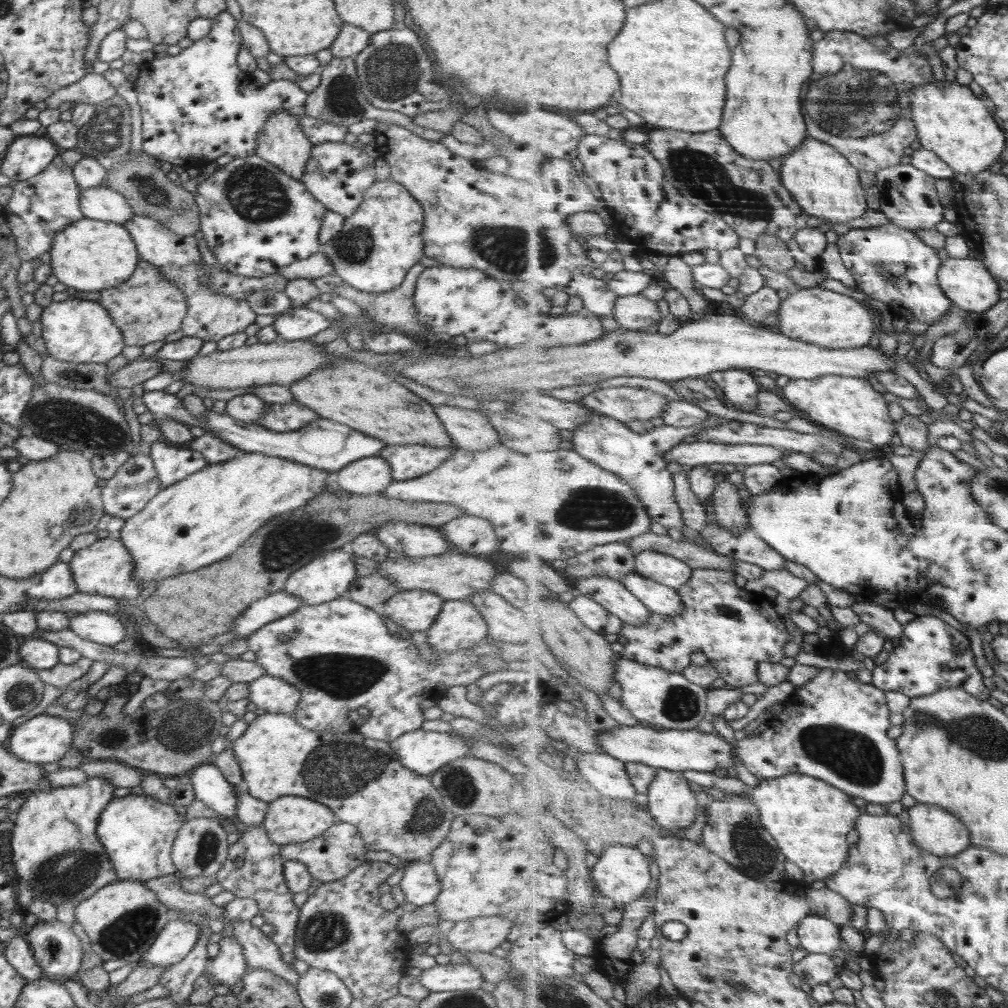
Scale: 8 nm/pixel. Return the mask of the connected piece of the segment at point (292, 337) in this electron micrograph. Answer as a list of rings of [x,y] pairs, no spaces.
[[[295,305],[275,315],[271,324],[283,341],[308,340],[331,327],[330,319],[305,305]]]

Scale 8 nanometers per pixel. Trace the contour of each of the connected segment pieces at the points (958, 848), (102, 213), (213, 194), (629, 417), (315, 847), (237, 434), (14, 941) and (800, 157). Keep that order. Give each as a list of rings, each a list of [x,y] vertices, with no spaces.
[[[918,802],[908,811],[915,840],[926,851],[953,857],[973,846],[972,830],[950,809]]]
[[[102,185],[81,189],[79,204],[82,215],[91,220],[122,225],[135,216],[126,197]]]
[[[261,156],[234,157],[230,163],[218,165],[216,171],[197,186],[194,198],[200,212],[199,236],[208,243],[210,252],[230,273],[262,279],[280,272],[295,260],[321,253],[319,233],[327,209],[308,192],[301,180],[288,176]]]
[[[630,386],[598,389],[579,400],[583,405],[618,418],[624,423],[663,417],[670,401],[672,400],[667,396],[650,389]]]
[[[340,821],[328,828],[323,836],[318,836],[314,840],[287,844],[281,847],[281,856],[284,861],[302,862],[313,878],[323,883],[334,882],[336,879],[340,880],[356,866],[366,863],[368,861],[365,858],[366,852],[365,842],[359,836],[357,828],[352,824]]]
[[[163,390],[145,391],[142,400],[146,408],[152,414],[166,414],[170,418],[180,420],[180,423],[188,424],[188,427],[198,426],[204,431],[214,432],[222,440],[240,449],[242,452],[257,452],[268,456],[274,456],[286,460],[293,460],[300,464],[307,464],[310,467],[322,469],[331,472],[332,475],[337,473],[344,465],[366,458],[368,456],[377,456],[377,453],[387,444],[374,437],[370,437],[360,431],[354,430],[346,425],[332,422],[325,418],[318,418],[314,422],[308,422],[300,430],[292,432],[272,432],[268,428],[256,423],[243,423],[224,412],[217,412],[213,409],[207,409],[202,417],[194,417],[182,401],[176,397],[176,394],[169,394]]]
[[[21,933],[6,942],[4,954],[8,963],[28,982],[45,977],[43,969],[36,963],[28,941]]]
[[[812,137],[798,150],[783,158],[784,184],[797,196],[799,204],[813,216],[827,220],[828,224],[845,224],[860,218],[871,208],[867,189],[861,179],[861,169],[854,166],[836,146]]]

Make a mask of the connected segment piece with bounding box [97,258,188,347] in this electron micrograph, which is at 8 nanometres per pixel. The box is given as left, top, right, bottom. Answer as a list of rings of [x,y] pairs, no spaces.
[[[140,258],[130,280],[116,288],[101,291],[97,300],[110,313],[114,324],[123,337],[125,346],[144,347],[165,338],[182,328],[186,316],[186,296],[172,285],[152,264]]]

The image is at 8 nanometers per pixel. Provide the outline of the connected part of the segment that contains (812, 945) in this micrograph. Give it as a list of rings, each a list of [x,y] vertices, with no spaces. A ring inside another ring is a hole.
[[[812,915],[802,921],[798,929],[800,948],[810,953],[830,954],[842,946],[842,927],[825,916]]]

